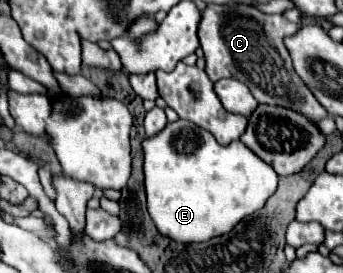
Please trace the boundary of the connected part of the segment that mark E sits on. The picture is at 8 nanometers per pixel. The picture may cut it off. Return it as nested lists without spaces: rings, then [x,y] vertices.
[[[184,119],[168,123],[154,137],[146,137],[142,151],[148,213],[158,233],[182,245],[228,233],[238,221],[262,209],[278,185],[276,171],[254,157],[242,141],[222,147],[206,129]]]

